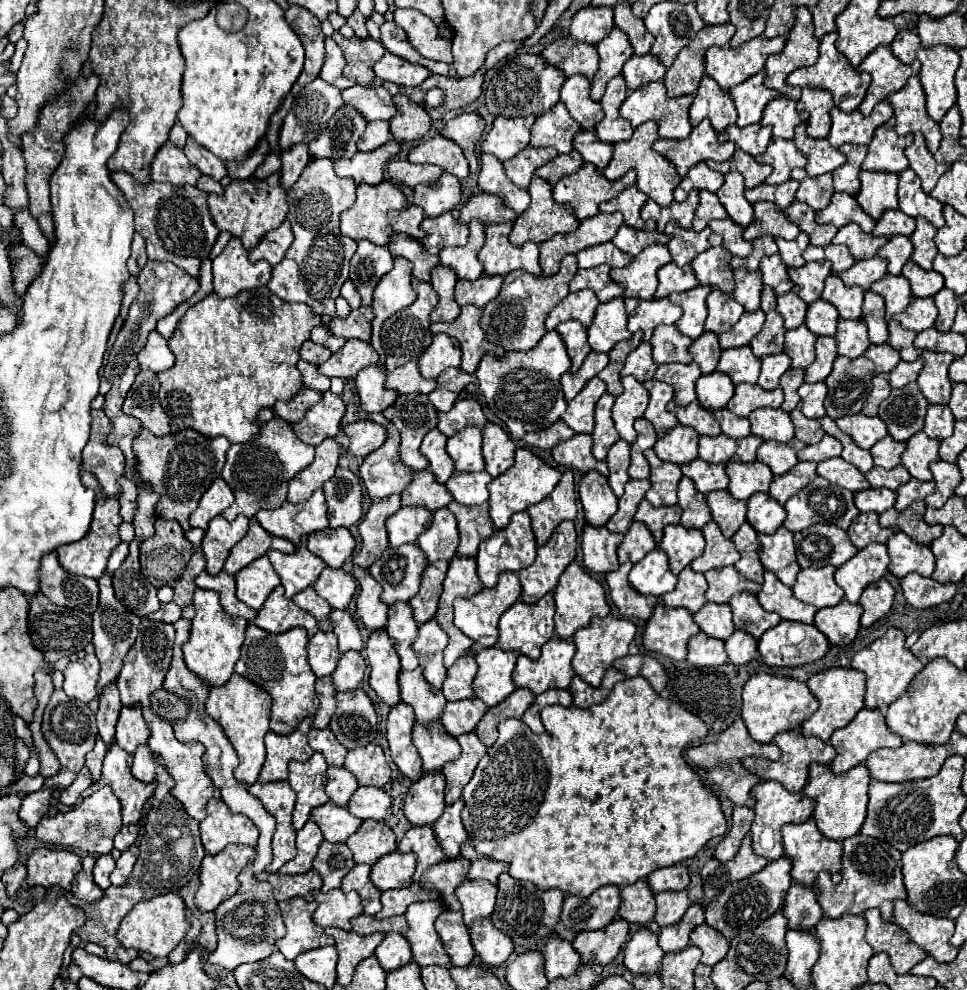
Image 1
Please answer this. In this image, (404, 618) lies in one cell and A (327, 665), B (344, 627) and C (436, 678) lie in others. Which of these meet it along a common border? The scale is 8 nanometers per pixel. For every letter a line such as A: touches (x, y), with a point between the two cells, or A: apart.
A: apart
B: apart
C: touches (413, 647)

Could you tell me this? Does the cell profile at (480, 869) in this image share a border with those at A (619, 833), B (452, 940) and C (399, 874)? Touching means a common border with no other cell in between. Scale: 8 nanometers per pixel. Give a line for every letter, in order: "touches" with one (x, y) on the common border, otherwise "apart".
A: touches (488, 856)
B: apart
C: apart

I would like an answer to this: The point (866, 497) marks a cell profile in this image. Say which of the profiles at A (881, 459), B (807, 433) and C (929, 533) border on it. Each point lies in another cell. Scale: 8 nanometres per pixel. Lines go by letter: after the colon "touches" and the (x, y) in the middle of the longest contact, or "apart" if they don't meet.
A: apart
B: apart
C: touches (885, 509)

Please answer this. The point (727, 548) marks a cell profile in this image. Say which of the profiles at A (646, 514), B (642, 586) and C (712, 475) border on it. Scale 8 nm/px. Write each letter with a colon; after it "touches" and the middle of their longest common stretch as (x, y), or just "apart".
A: apart
B: apart
C: apart

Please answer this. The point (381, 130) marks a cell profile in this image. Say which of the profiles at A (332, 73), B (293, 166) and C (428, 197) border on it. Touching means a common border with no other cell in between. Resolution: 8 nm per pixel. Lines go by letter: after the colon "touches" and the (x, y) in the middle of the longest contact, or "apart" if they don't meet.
A: apart
B: apart
C: apart

